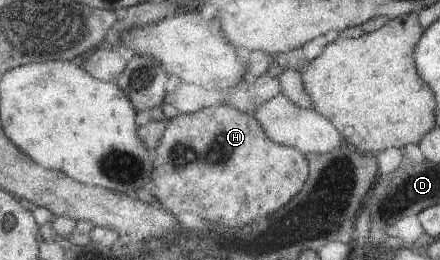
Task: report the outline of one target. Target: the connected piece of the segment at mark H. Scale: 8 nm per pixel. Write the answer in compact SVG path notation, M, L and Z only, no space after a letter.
M223 104L220 106L213 105L205 107L195 114L179 114L167 122L167 126L161 139L160 145L155 149L155 169L152 174L153 184L155 190L150 192L156 200L158 200L163 209L175 216L182 212L194 213L200 218L206 219L208 222L213 221L215 224L222 224L223 226L231 226L231 228L243 228L248 224L253 224L259 220L261 216L269 216L275 210L283 208L303 186L305 178L307 178L307 164L303 160L303 156L298 150L291 147L283 147L274 143L268 136L260 122L256 119L255 112L241 111L230 104Z

